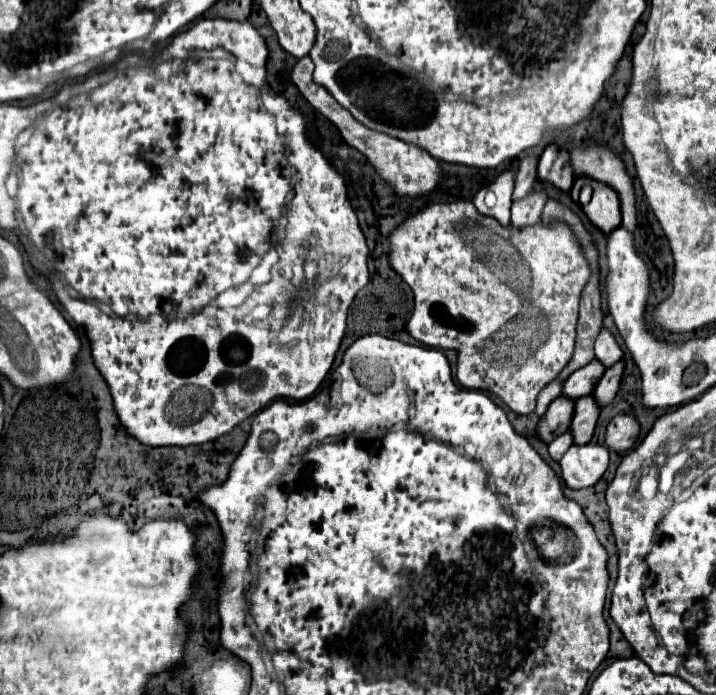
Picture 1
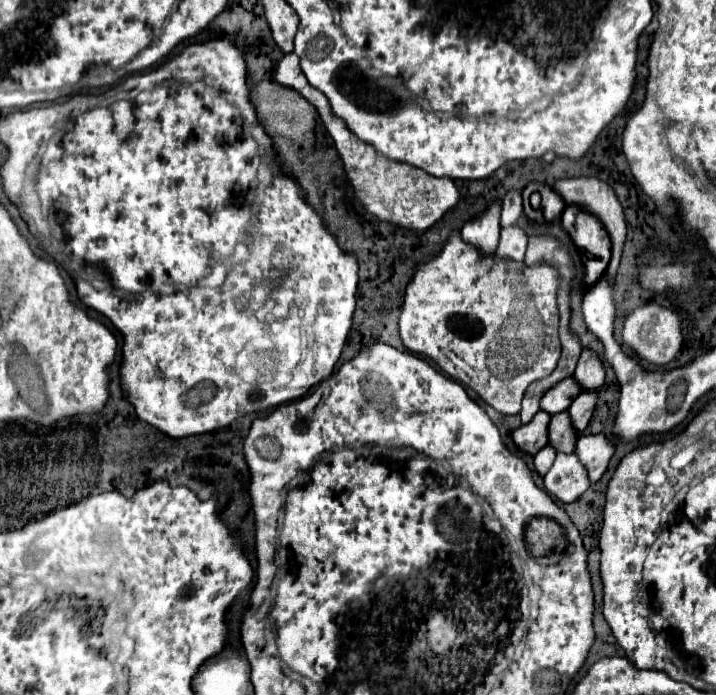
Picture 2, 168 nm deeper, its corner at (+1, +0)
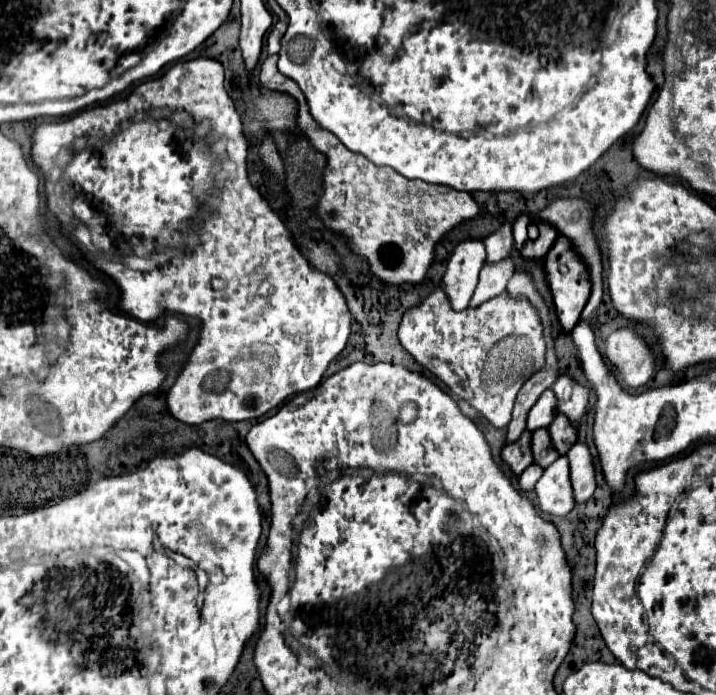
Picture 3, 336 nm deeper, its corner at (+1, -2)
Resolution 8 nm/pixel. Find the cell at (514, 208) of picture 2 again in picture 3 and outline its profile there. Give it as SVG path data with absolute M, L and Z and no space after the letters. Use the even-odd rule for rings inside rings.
M504 222L496 232L492 232L486 240L486 262L498 262L500 258L506 258L512 252L514 238L512 238L512 224Z

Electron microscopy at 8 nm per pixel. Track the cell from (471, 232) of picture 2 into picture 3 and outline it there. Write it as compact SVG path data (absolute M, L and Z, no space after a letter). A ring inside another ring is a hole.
M464 240L454 248L448 270L442 278L454 310L464 310L470 304L478 282L478 272L484 262L486 250L482 240Z

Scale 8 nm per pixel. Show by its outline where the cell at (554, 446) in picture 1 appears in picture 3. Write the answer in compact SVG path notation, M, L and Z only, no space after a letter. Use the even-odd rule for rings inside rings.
M538 464L528 466L528 468L522 472L522 476L520 476L520 488L522 488L522 490L532 490L542 474L544 474L544 468L540 468Z

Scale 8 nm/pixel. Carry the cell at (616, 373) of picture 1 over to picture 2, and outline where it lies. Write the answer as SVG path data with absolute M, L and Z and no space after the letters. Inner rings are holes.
M582 392L568 408L568 414L570 414L570 420L572 420L572 428L576 430L576 434L582 434L582 430L588 426L590 418L592 418L592 412L594 412L594 406L596 406L596 398L598 398L598 392Z

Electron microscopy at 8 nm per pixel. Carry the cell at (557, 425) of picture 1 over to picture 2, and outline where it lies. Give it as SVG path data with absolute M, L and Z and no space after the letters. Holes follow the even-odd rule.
M538 412L532 422L520 426L518 430L512 432L512 440L514 444L526 452L526 454L536 454L540 452L546 444L548 444L548 420L550 420L550 414L546 412Z

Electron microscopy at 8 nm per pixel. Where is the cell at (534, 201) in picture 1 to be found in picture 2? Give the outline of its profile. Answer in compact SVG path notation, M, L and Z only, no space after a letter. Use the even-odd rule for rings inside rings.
M508 226L500 234L500 242L498 242L498 248L496 248L496 258L508 258L508 260L520 262L524 258L526 244L528 244L528 238L526 238L524 230L518 228L518 226Z

